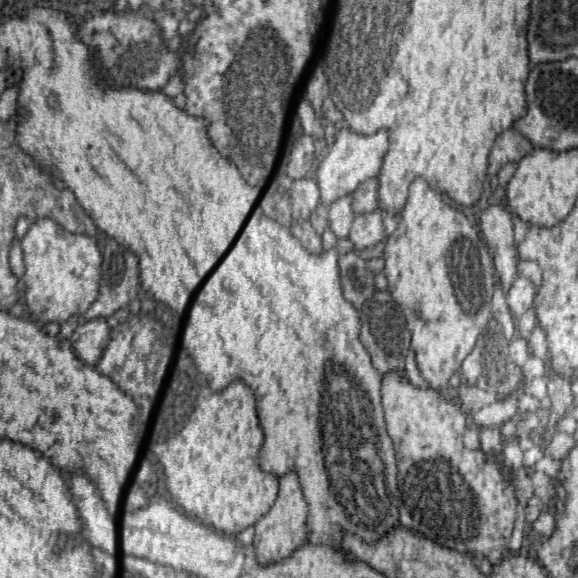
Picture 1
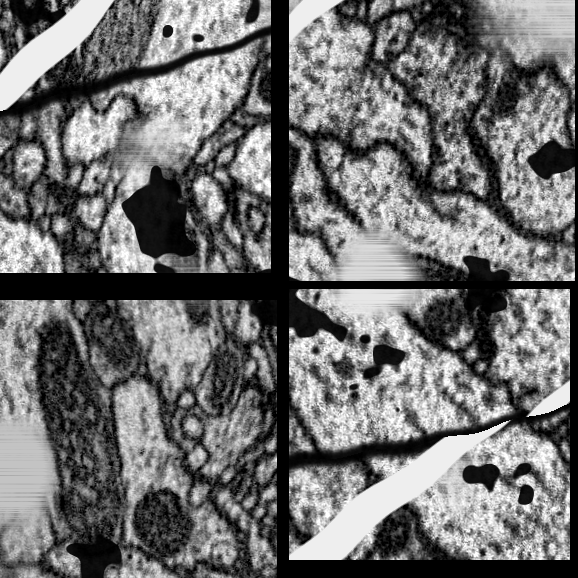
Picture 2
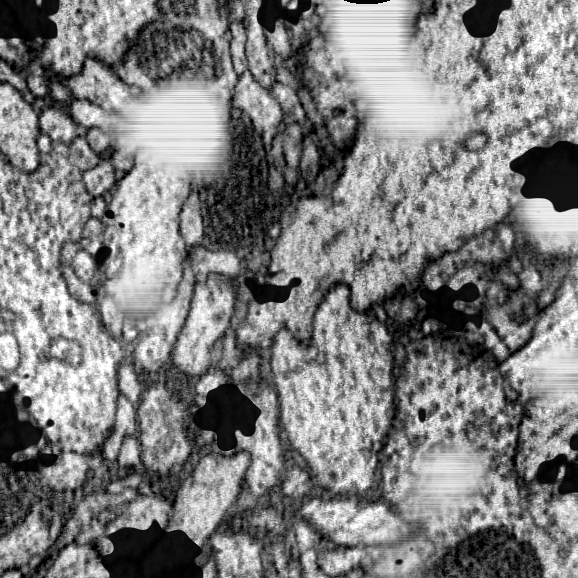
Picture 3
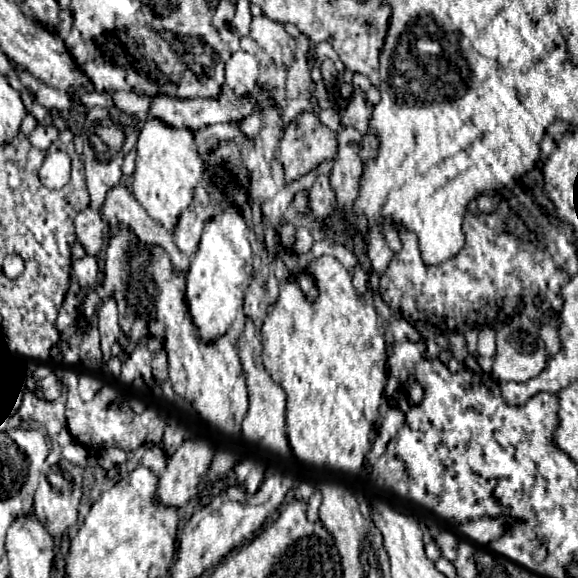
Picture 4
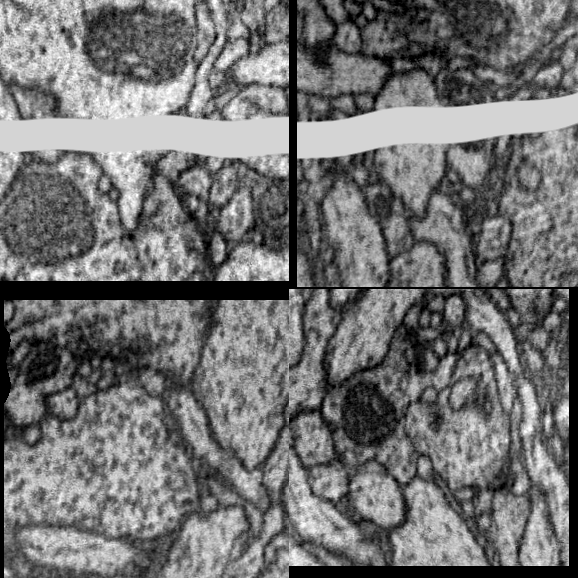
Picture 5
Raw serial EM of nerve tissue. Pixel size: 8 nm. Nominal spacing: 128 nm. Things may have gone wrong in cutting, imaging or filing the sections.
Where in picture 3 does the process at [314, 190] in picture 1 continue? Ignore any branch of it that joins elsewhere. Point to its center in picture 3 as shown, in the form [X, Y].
[267, 115]

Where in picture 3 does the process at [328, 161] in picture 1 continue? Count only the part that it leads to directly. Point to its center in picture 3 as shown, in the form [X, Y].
[101, 86]

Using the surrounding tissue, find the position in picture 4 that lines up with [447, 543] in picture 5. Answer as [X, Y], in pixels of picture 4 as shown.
[131, 507]

